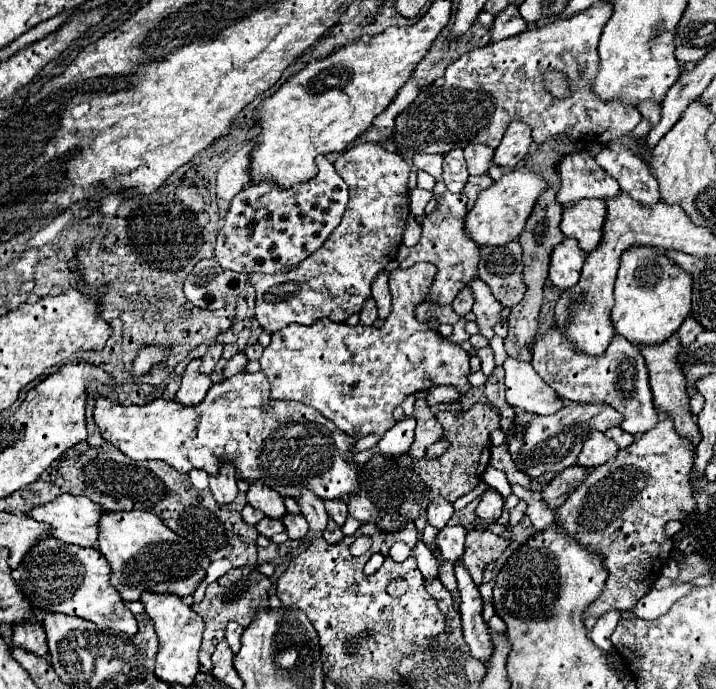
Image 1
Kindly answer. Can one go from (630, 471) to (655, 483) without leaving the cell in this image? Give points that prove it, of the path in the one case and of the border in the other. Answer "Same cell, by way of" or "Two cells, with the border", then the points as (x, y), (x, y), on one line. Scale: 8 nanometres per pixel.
Same cell, by way of (643, 477)

